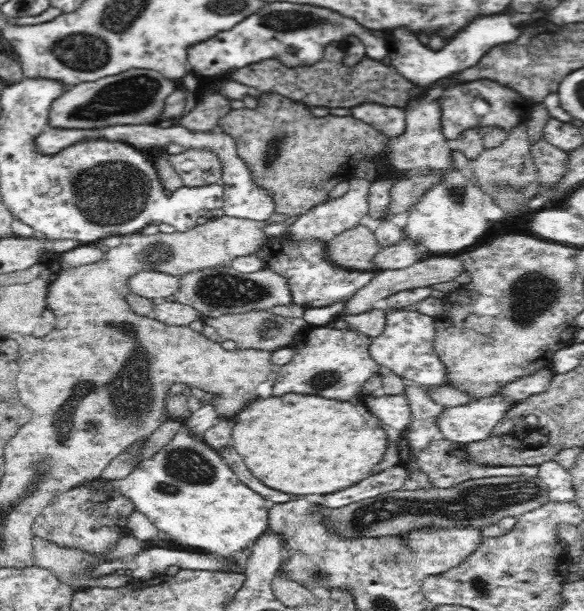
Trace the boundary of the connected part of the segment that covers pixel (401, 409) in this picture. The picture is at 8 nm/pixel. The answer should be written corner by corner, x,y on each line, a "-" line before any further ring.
361,396
361,402
380,418
382,424
396,428
399,432
406,430
411,423
411,410
407,397
398,396

